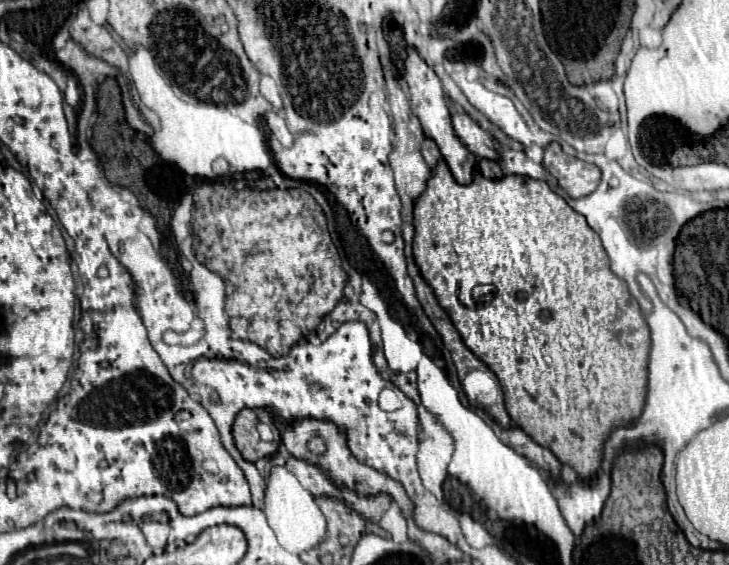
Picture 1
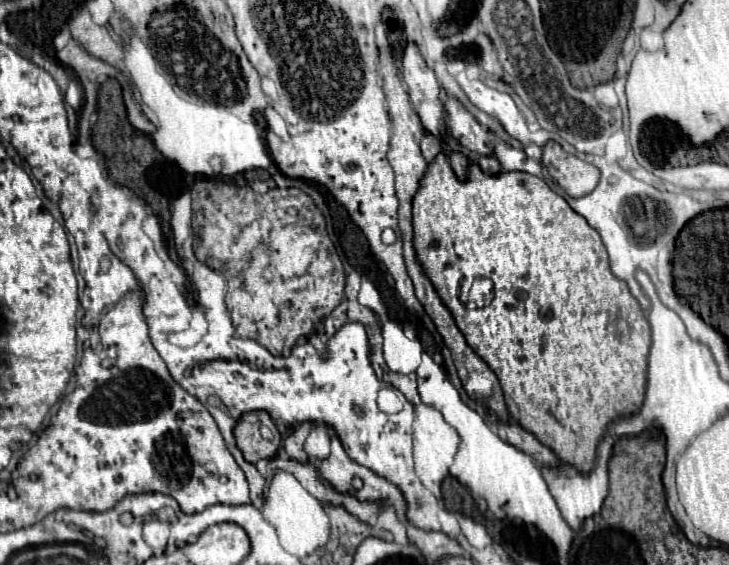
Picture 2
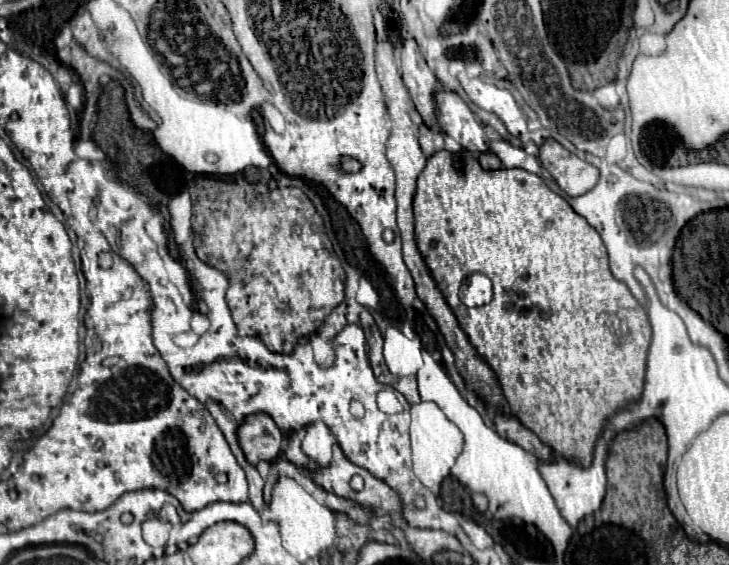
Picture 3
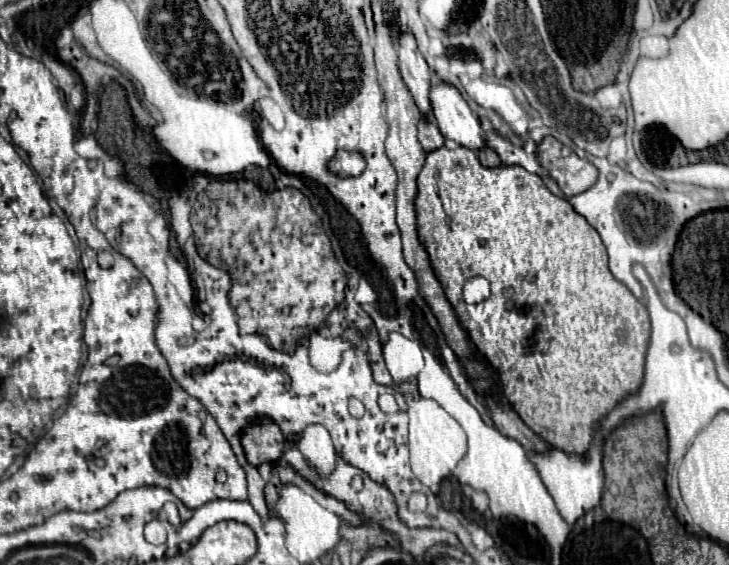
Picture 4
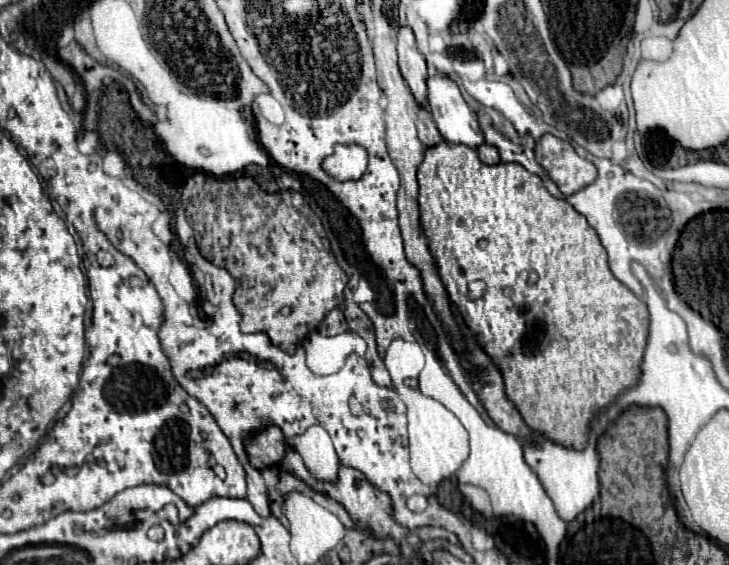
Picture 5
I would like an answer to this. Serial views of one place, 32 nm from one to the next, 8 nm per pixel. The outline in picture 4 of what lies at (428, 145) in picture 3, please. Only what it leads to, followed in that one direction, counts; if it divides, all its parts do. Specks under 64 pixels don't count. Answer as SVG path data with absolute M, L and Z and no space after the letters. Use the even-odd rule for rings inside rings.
M422 118L418 124L418 140L426 152L438 150L444 146L444 136L438 130L438 124L432 118Z

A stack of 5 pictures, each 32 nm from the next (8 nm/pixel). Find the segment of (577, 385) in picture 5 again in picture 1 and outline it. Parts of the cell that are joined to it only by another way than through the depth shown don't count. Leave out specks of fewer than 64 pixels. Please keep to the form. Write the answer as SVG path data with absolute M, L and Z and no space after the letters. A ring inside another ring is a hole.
M440 160L436 166L434 176L428 180L428 188L424 194L418 198L416 208L414 208L414 226L416 226L416 236L414 236L414 260L420 268L422 278L428 282L428 286L434 290L434 296L442 310L450 316L452 324L460 332L464 344L482 360L500 380L500 386L504 390L504 404L506 410L512 418L512 422L522 428L536 444L542 444L544 448L550 448L554 456L562 464L568 464L580 480L588 482L592 480L602 464L602 450L604 442L610 436L610 432L618 426L630 426L638 416L642 414L644 402L646 402L646 364L648 364L648 352L650 352L650 332L646 326L646 320L640 312L638 302L630 296L626 282L614 276L610 270L608 256L602 248L602 242L598 234L586 224L586 218L572 210L564 198L554 194L546 182L542 180L530 180L524 176L504 176L502 180L488 180L482 174L476 174L472 184L460 186L452 178L450 170L446 168L446 162ZM480 284L490 284L494 286L488 302L480 304L472 296L472 290Z

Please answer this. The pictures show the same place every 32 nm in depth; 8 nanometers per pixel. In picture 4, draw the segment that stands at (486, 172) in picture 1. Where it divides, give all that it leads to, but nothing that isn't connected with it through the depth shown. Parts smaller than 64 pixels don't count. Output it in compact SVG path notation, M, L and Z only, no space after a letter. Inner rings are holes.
M490 148L480 150L480 152L478 152L478 158L480 158L480 164L486 166L486 168L496 168L496 166L500 166L498 154L496 154L494 150L490 150Z

